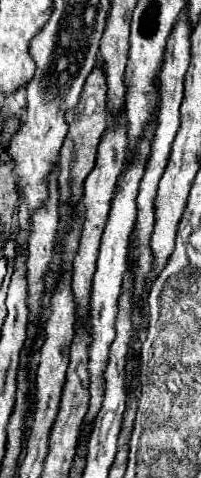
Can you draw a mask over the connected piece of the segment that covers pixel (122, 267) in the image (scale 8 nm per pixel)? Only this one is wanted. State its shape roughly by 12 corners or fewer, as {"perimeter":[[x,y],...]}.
{"perimeter":[[155,121],[117,183],[91,287],[85,445],[105,395],[137,189]]}

